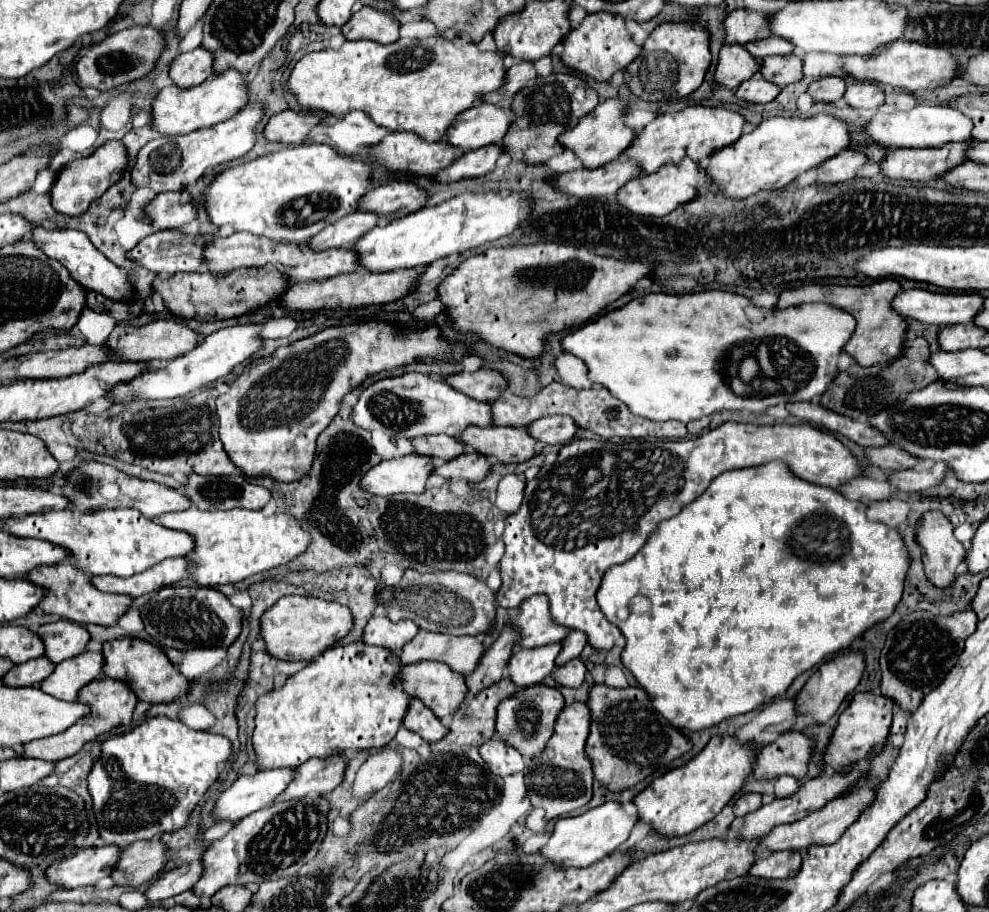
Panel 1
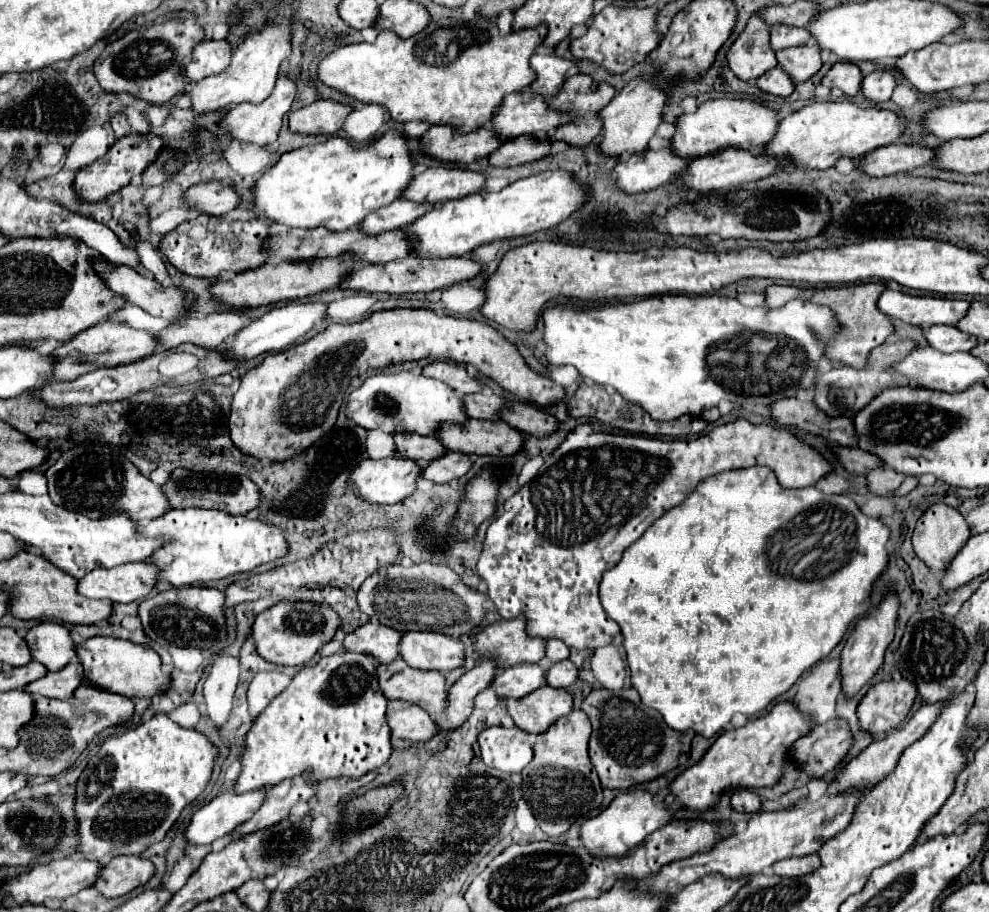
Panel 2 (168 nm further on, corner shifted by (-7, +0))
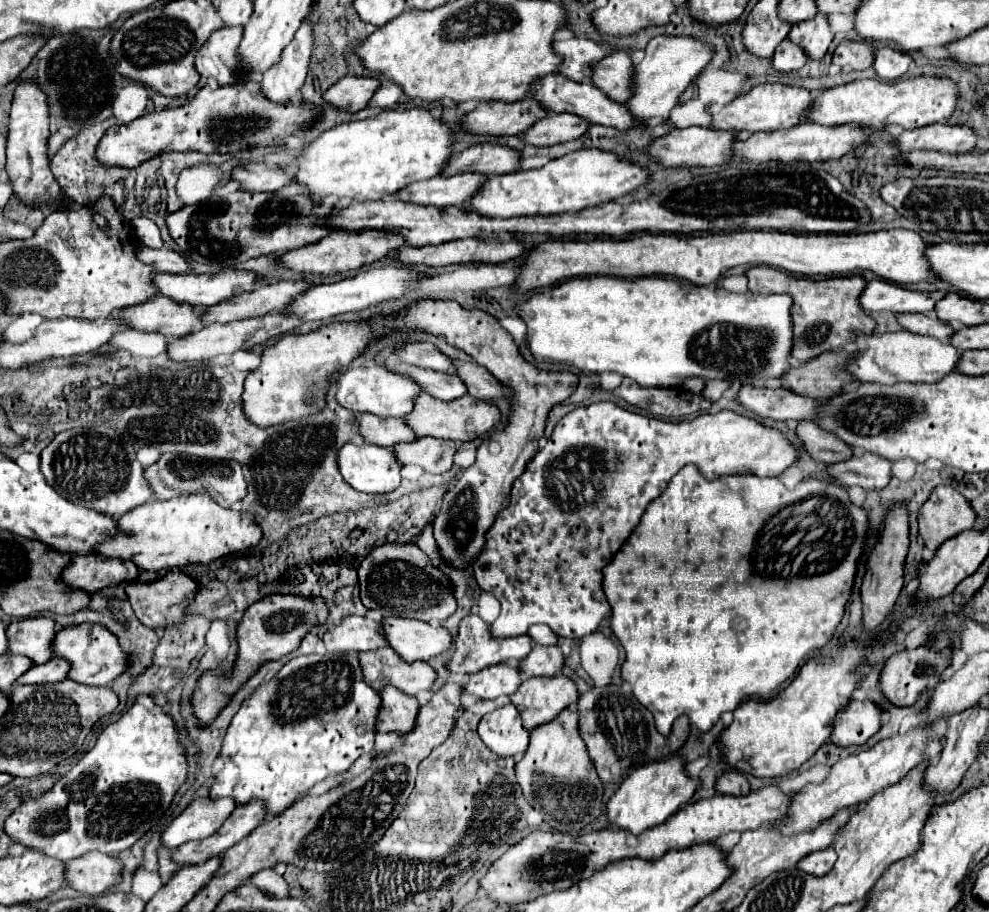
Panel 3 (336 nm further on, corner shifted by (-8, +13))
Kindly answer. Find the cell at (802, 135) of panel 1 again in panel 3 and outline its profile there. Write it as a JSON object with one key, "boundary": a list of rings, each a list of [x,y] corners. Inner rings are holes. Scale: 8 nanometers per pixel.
{"boundary":[[[915,77],[907,81],[879,81],[861,79],[847,85],[839,85],[819,93],[809,119],[821,125],[843,125],[859,123],[867,129],[885,129],[887,125],[901,125],[903,129],[917,129],[931,123],[947,121],[959,101],[959,87],[947,77]]]}

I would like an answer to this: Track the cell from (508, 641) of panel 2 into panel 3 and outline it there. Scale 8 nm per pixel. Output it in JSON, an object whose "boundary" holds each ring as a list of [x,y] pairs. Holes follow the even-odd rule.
{"boundary":[[[467,615],[459,623],[459,631],[455,637],[455,651],[451,659],[445,663],[449,673],[477,673],[489,665],[499,665],[507,661],[521,661],[525,653],[529,653],[531,641],[527,635],[509,637],[509,639],[491,639],[489,625],[479,615]]]}

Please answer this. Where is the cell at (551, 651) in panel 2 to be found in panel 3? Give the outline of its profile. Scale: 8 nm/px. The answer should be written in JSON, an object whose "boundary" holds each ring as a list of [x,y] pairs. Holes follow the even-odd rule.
{"boundary":[[[531,625],[527,635],[539,645],[557,645],[557,635],[547,625]]]}

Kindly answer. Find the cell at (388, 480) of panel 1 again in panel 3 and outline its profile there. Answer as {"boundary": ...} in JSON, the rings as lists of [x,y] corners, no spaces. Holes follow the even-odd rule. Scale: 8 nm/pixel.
{"boundary":[[[343,445],[337,451],[339,473],[355,491],[383,495],[399,487],[399,469],[393,451],[377,445]]]}

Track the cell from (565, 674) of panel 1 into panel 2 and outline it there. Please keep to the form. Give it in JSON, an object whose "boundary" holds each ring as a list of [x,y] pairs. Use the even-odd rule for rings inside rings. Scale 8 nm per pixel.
{"boundary":[[[562,660],[562,662],[556,662],[548,668],[548,674],[546,674],[546,684],[554,686],[554,688],[570,688],[572,684],[576,684],[578,680],[578,668],[572,660]]]}

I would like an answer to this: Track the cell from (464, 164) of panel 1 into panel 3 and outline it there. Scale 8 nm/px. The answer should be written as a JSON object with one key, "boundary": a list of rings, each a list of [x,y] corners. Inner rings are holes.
{"boundary":[[[557,113],[557,115],[549,115],[549,117],[537,121],[537,125],[533,125],[533,129],[529,129],[525,139],[531,145],[547,147],[547,145],[555,145],[555,143],[573,141],[573,139],[581,137],[587,129],[589,129],[587,119],[573,115],[573,113]]]}

